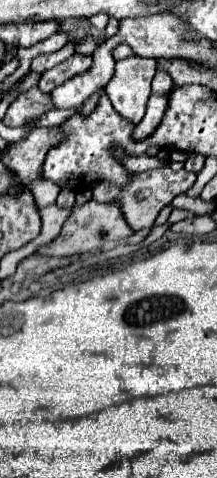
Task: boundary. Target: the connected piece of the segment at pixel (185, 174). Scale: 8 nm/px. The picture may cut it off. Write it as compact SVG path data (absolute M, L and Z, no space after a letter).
M162 166L162 168L156 168L156 170L148 170L148 172L140 172L136 174L134 182L124 186L124 188L118 188L118 186L112 186L110 182L100 182L92 194L94 194L94 200L96 202L118 202L120 204L120 212L124 214L124 220L128 222L128 226L132 230L140 230L140 228L152 228L158 212L170 204L170 200L178 194L184 194L196 180L196 174L194 172L188 172L188 170L180 170L180 172L174 172L170 166Z

